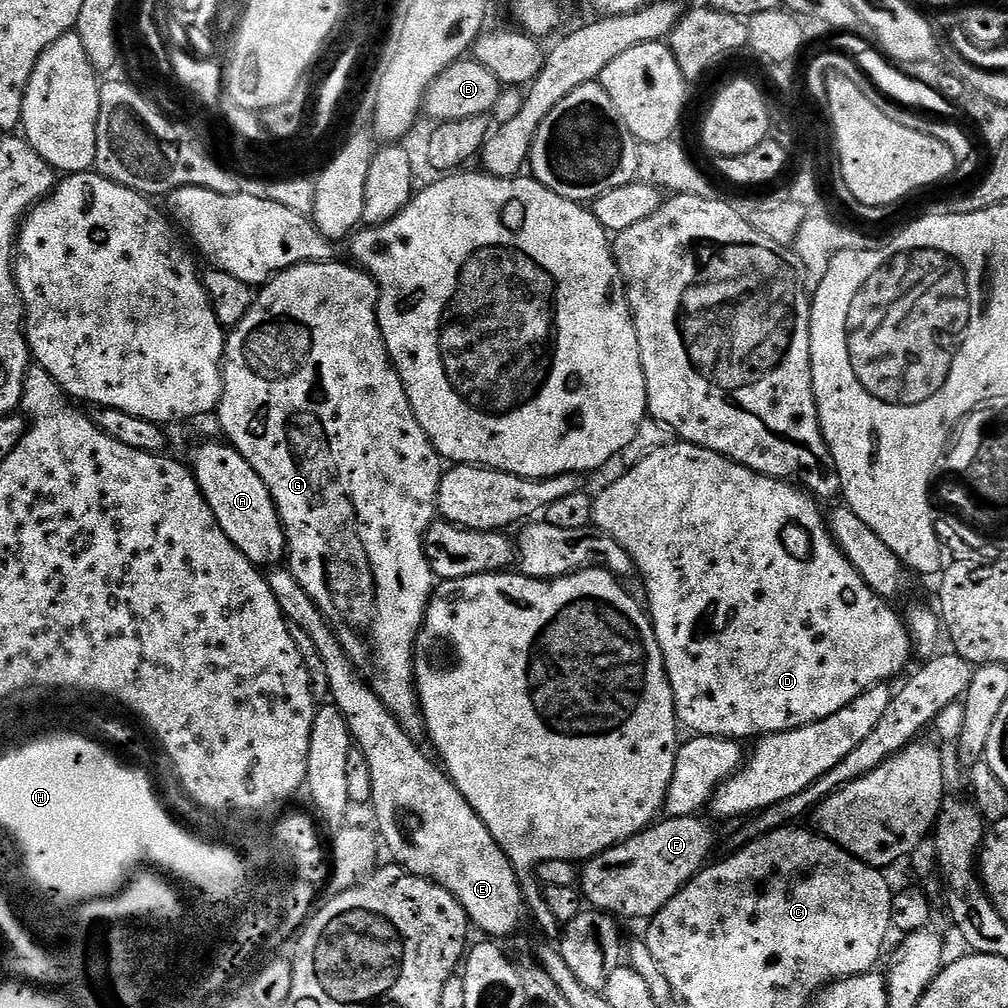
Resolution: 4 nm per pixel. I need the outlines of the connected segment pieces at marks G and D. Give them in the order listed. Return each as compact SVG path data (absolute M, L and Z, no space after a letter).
M317 262L299 264L277 272L267 284L255 293L250 310L236 328L227 333L222 367L224 389L220 399L218 417L224 427L227 443L238 449L242 458L254 466L258 478L266 482L272 501L284 524L284 536L288 540L286 553L287 567L292 569L294 578L302 582L306 594L320 607L322 614L336 631L340 645L352 659L352 666L366 681L376 697L388 707L408 735L416 738L424 732L424 718L416 699L416 637L424 625L424 615L434 591L432 567L424 553L424 535L437 519L436 494L442 475L442 457L430 442L426 430L418 422L406 398L402 378L396 372L382 338L380 323L376 317L376 307L380 305L380 286L376 279L359 266L336 264L337 262Z
M675 442L656 448L637 462L636 465L629 467L624 473L625 476L617 478L613 484L608 484L600 493L595 493L592 501L592 524L599 531L605 532L610 538L614 538L614 542L618 542L618 546L622 546L622 550L626 550L626 554L632 559L632 567L644 579L644 592L648 595L648 604L646 600L646 611L652 622L652 629L656 635L658 646L662 650L662 658L664 659L664 669L668 675L668 681L672 687L674 694L674 706L676 707L676 718L681 725L684 724L689 728L689 733L698 736L721 736L723 740L735 740L744 742L747 736L751 738L759 738L774 732L789 732L795 728L801 728L807 724L818 723L822 719L830 718L832 714L838 713L843 707L850 706L856 698L862 695L868 688L887 685L892 679L903 670L908 664L908 655L913 655L912 638L908 634L907 623L898 613L892 609L893 605L887 600L883 600L878 594L874 594L874 590L870 590L870 586L866 586L866 582L862 582L862 578L858 574L858 570L854 570L854 566L850 566L850 562L838 550L838 546L832 541L832 535L828 532L828 522L825 513L820 512L820 508L815 499L803 487L793 486L789 481L778 480L774 476L764 476L761 472L750 470L746 466L742 466L738 462L734 462L730 458L726 458L722 454L718 454L714 450L706 450L697 444L686 444L683 442Z

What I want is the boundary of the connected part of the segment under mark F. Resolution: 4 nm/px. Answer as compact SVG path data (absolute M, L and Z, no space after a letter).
M694 815L686 818L670 816L657 819L629 840L624 840L610 850L583 861L578 872L578 888L583 899L587 902L589 900L592 903L589 905L593 909L609 913L617 918L629 916L630 919L641 920L641 922L651 920L658 914L658 910L662 910L662 906L666 906L666 902L670 902L670 898L674 898L682 891L700 873L701 868L713 859L712 851L716 848L716 832L706 821L700 819L704 818Z

